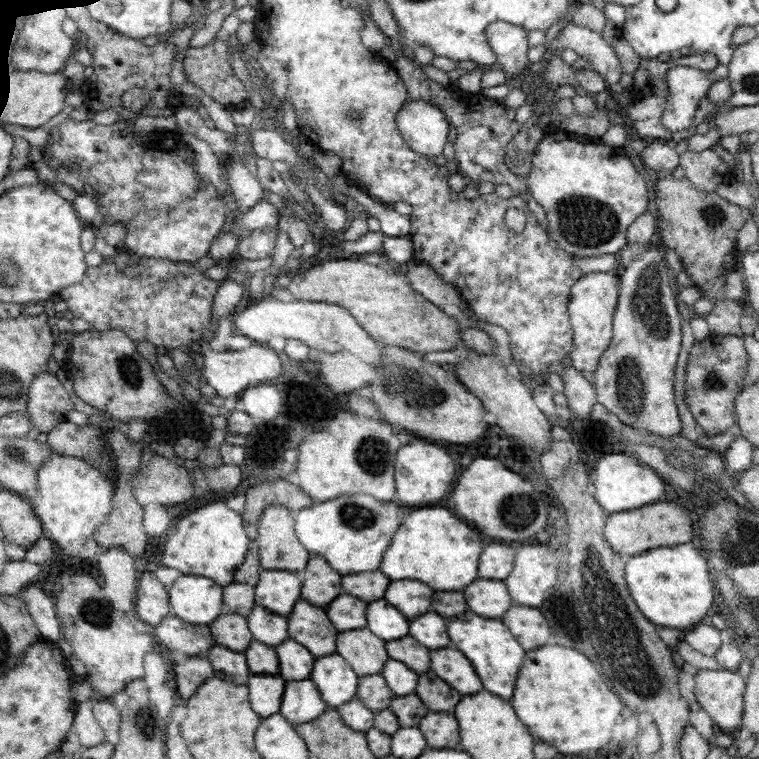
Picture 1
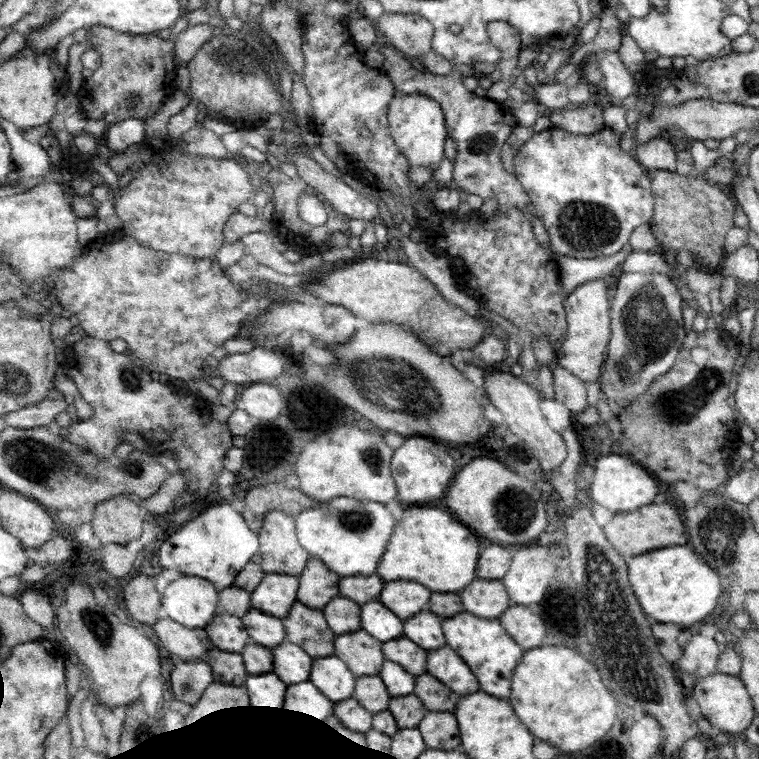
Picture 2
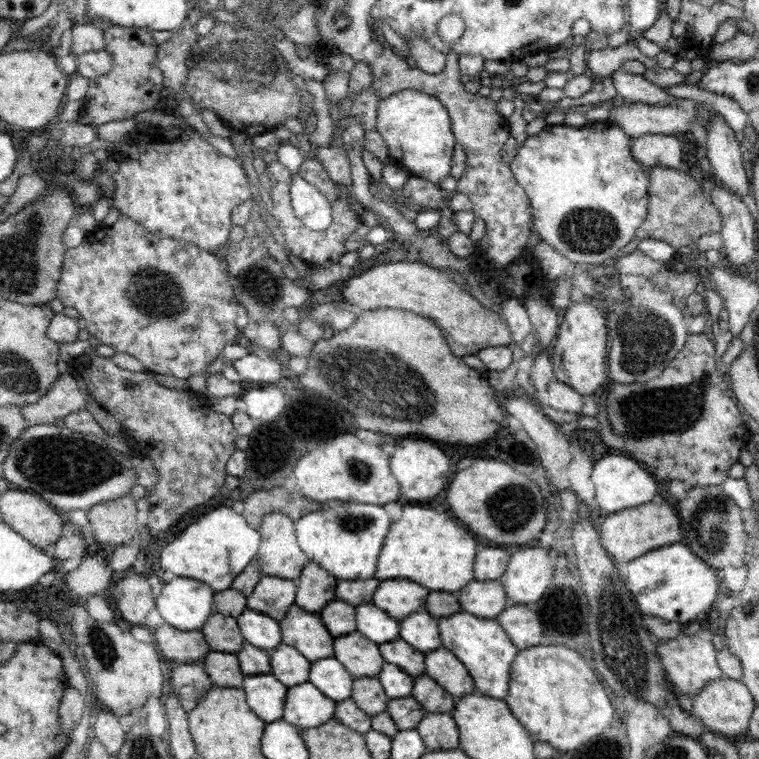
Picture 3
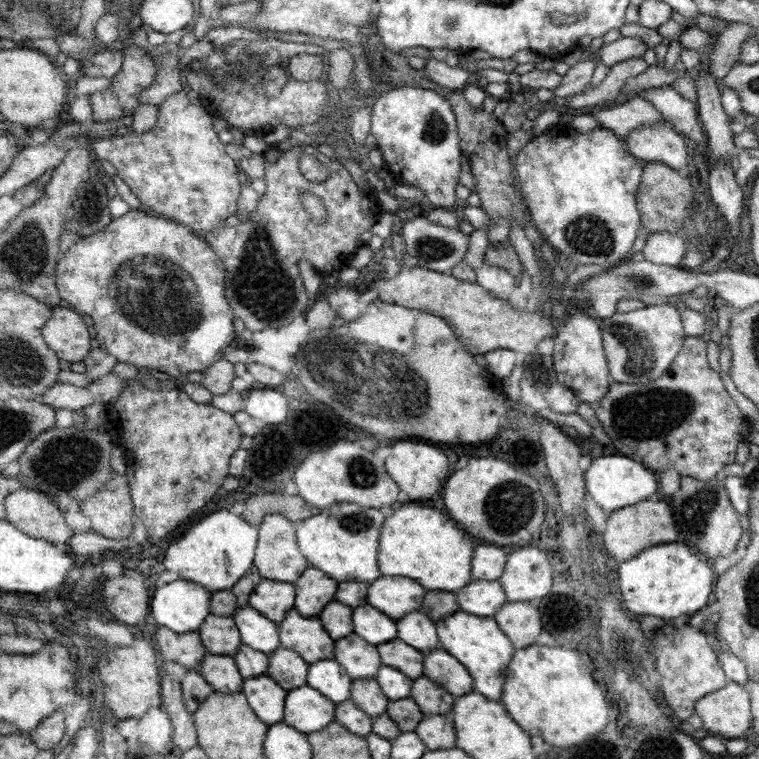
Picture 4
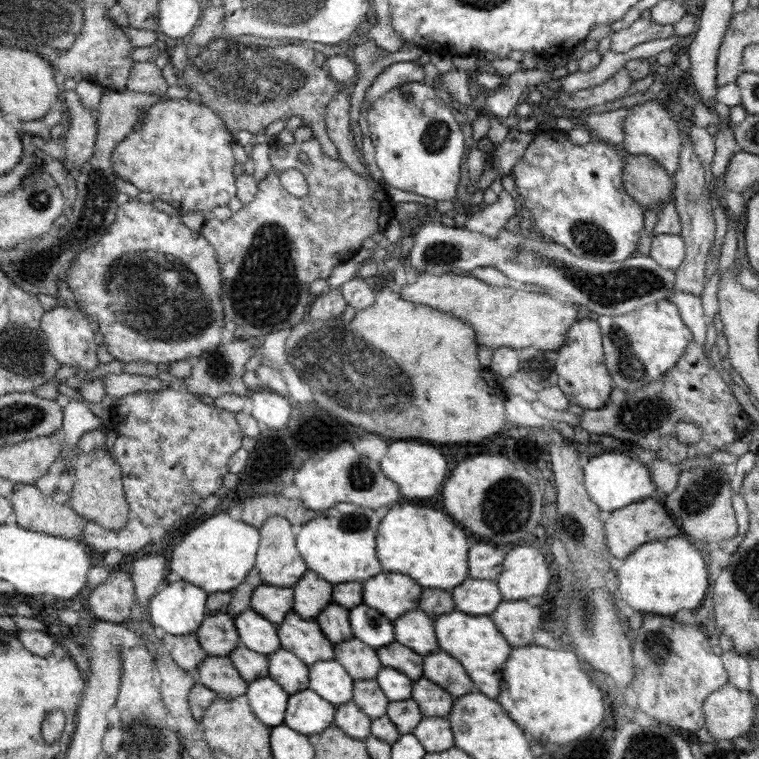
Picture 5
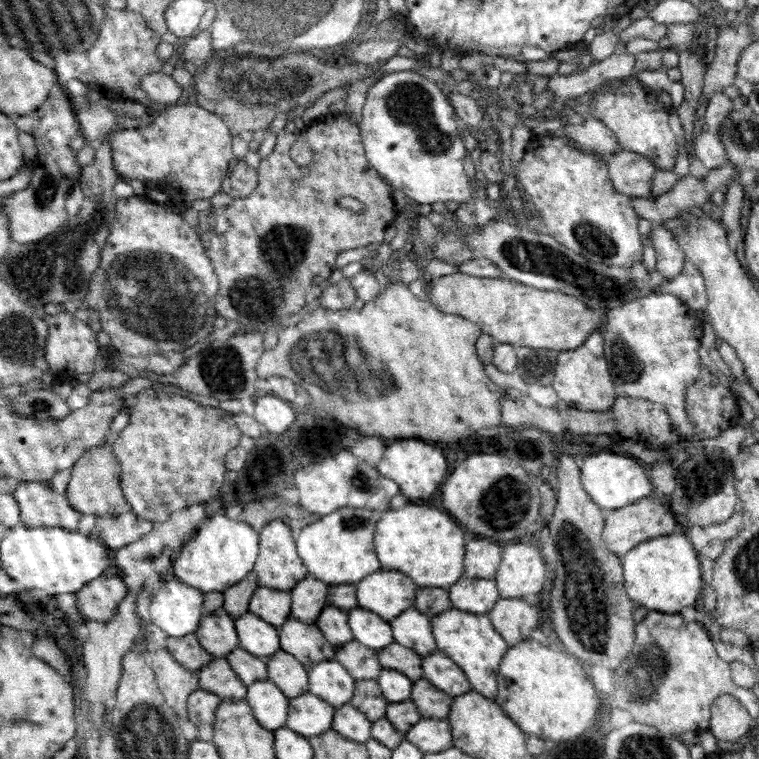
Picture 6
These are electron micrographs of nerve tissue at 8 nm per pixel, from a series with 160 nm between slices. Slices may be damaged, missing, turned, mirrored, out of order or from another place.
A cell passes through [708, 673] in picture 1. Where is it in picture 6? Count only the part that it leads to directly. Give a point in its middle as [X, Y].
[729, 721]

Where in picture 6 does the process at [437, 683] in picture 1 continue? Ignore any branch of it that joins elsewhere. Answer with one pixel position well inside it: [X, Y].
[433, 704]

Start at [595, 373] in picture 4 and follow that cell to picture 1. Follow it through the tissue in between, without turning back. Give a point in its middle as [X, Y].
[594, 297]

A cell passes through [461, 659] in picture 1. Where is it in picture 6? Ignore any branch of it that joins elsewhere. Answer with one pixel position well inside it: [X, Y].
[442, 673]

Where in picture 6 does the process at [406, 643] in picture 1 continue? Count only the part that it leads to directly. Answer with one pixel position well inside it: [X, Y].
[396, 657]

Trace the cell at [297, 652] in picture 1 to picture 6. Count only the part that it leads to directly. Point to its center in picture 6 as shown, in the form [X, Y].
[283, 668]

